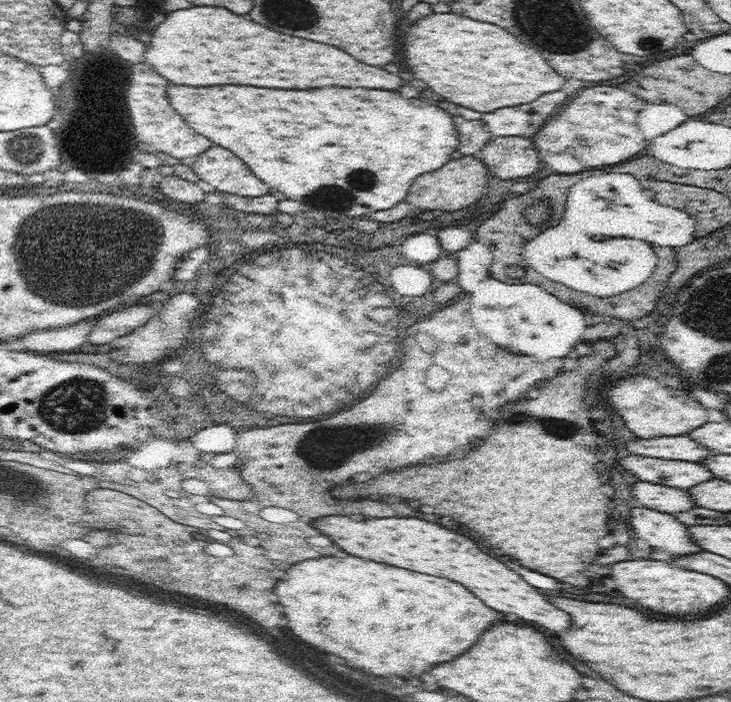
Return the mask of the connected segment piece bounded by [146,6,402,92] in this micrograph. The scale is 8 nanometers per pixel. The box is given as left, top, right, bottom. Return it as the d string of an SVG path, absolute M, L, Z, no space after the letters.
M186 8L176 10L166 16L166 20L158 26L158 30L152 36L152 44L146 50L146 60L154 66L158 74L168 78L174 84L186 84L186 86L216 86L216 84L252 84L258 88L296 88L296 90L308 90L308 88L324 88L324 86L346 86L346 88L380 88L380 90L392 90L396 92L402 84L402 78L396 74L390 74L388 70L366 66L358 60L354 60L350 54L342 52L340 48L318 44L312 40L286 36L280 32L274 32L266 26L260 26L252 20L246 20L242 16L232 14L226 8Z

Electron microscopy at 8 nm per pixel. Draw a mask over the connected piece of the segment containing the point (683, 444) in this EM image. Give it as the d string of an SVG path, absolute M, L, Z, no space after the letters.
M688 435L672 436L672 438L638 438L626 444L630 454L650 456L650 458L664 458L664 460L684 460L684 462L698 462L712 454L710 450L692 442Z

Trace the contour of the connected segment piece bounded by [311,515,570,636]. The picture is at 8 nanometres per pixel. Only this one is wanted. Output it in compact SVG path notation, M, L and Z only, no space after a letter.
M331 515L316 519L311 526L352 556L398 568L408 568L412 572L424 572L430 576L456 580L464 584L464 588L468 588L476 598L484 600L488 608L494 608L504 614L512 612L526 622L534 622L536 626L550 630L556 636L566 632L570 626L570 616L558 612L556 606L548 604L544 596L534 586L524 582L516 572L508 570L502 562L478 550L476 542L438 524L412 518Z

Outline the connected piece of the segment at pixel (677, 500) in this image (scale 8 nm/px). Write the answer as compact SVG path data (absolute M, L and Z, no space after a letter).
M636 482L634 496L640 504L654 508L654 510L668 512L668 514L686 512L686 510L694 508L694 502L688 498L688 494L684 490L668 488L668 486L660 486L660 484Z

